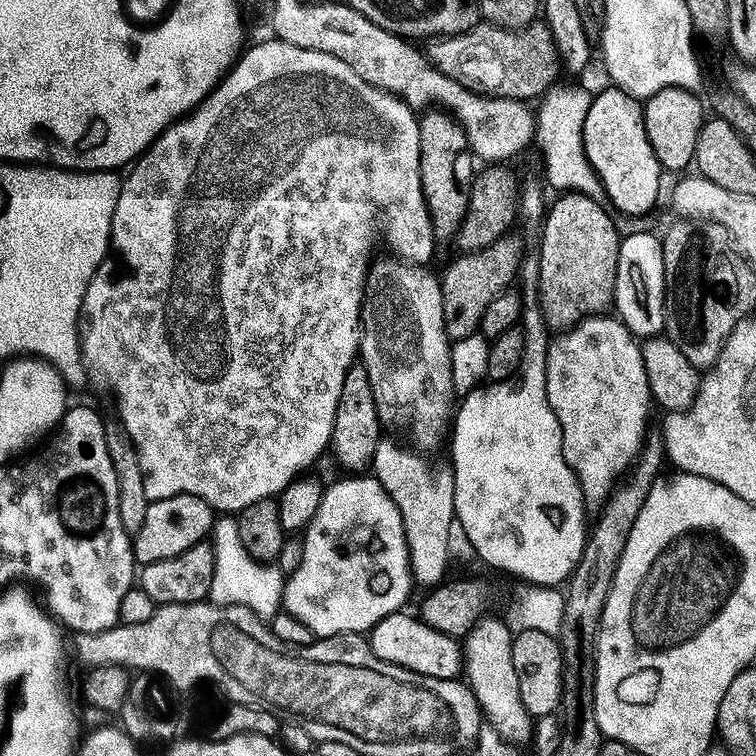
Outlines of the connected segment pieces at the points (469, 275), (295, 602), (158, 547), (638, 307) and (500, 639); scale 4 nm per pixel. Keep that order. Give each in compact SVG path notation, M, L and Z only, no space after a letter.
M512 235L499 236L490 246L457 255L457 260L450 261L448 269L442 272L442 310L449 341L455 342L476 334L482 314L486 314L486 306L490 306L490 302L494 302L494 298L498 298L505 288L513 287L519 277L520 263L525 258L526 249L523 242Z
M352 474L349 480L336 480L324 489L318 514L302 533L305 554L298 568L285 579L282 593L283 611L298 622L306 622L317 637L336 636L340 632L367 633L382 618L405 607L414 589L412 567L406 546L402 514L390 494L371 474Z
M178 494L151 501L142 527L131 537L132 554L136 558L137 565L161 562L162 559L174 558L175 555L190 550L211 533L213 523L214 509L194 494Z
M632 232L623 237L618 250L614 308L619 319L637 338L653 337L665 331L666 306L663 246L661 237L652 232Z
M491 614L481 616L468 631L467 636L463 637L462 672L474 698L480 703L480 711L485 716L487 723L498 730L498 734L504 740L509 740L510 743L517 746L524 746L524 743L527 745L532 739L534 718L526 710L526 706L522 702L522 694L518 690L518 674L514 671L513 639L513 629L508 629L498 617L491 616Z

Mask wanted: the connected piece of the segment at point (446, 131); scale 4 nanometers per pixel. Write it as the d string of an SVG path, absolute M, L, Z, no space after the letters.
M428 110L419 117L420 122L420 181L423 184L424 201L428 204L428 211L432 215L432 229L436 231L437 241L451 241L459 230L464 216L468 212L472 179L478 171L474 163L472 149L469 148L467 135L459 121L447 110Z

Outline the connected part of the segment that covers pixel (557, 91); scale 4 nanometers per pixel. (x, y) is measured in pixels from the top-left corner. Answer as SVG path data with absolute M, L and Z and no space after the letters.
M557 83L548 89L539 101L540 108L536 115L536 135L535 139L544 147L544 170L548 174L547 183L554 187L560 188L556 190L567 192L585 192L588 196L597 198L603 197L604 187L600 184L600 179L596 177L596 171L592 169L590 162L586 156L584 149L584 123L586 122L586 114L592 105L593 93L587 92L585 88L581 88L579 83L564 84Z

